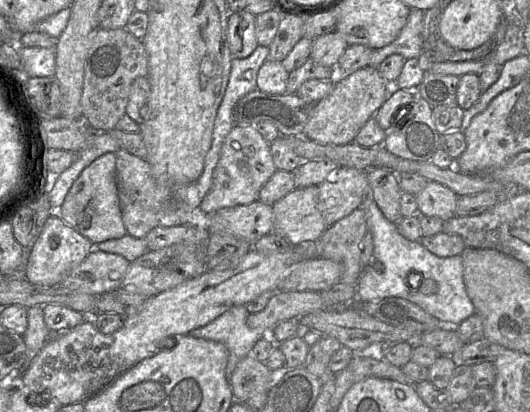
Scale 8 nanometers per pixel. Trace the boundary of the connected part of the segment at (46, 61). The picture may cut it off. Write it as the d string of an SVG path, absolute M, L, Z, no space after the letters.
M18 46L23 62L24 77L52 77L55 75L55 49Z

